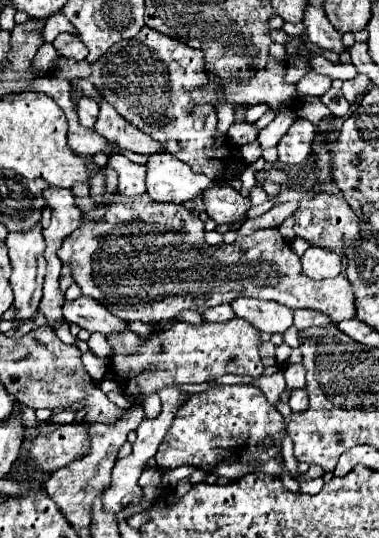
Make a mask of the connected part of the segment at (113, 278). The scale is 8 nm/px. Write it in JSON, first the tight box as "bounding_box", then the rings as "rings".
{"bounding_box":[59,194,355,322],"rings":[[[113,194],[111,204],[107,204],[107,214],[103,220],[83,218],[77,228],[77,238],[67,236],[59,250],[59,260],[71,268],[73,280],[79,284],[81,292],[99,304],[105,304],[109,312],[117,318],[131,322],[161,322],[171,320],[179,310],[197,310],[207,306],[217,306],[229,302],[239,296],[275,300],[293,310],[311,308],[321,310],[333,318],[333,322],[341,322],[347,318],[355,318],[353,312],[353,288],[349,288],[349,280],[343,276],[313,280],[301,270],[301,258],[291,250],[291,244],[279,234],[279,230],[259,230],[251,236],[237,238],[233,244],[209,246],[205,242],[203,222],[189,212],[181,204],[157,204],[149,200],[147,194],[141,196],[125,196]]]}

